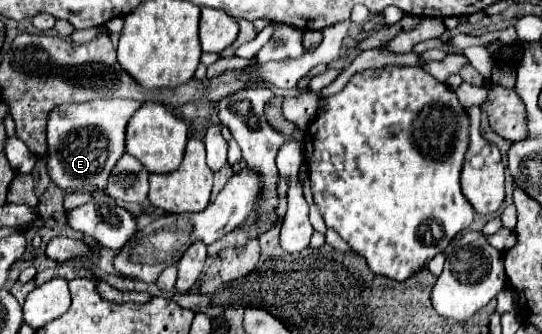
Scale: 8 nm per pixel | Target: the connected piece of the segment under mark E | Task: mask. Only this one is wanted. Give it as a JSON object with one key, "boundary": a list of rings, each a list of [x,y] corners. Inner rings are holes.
{"boundary":[[[93,100],[53,110],[47,122],[47,170],[51,182],[65,192],[105,190],[109,170],[125,152],[125,126],[139,108],[141,102],[137,100]]]}

